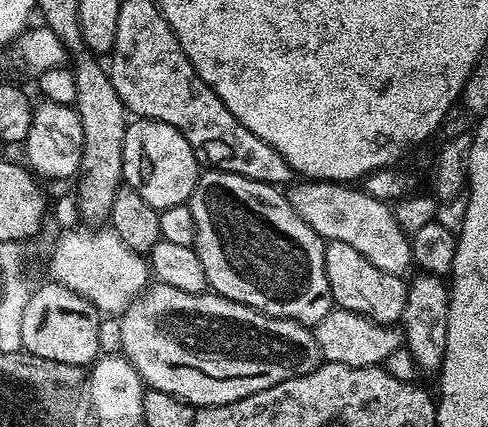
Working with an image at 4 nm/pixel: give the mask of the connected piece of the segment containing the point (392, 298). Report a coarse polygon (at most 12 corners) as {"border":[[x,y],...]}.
{"border":[[339,240],[326,243],[336,307],[376,324],[400,321],[402,277]]}

